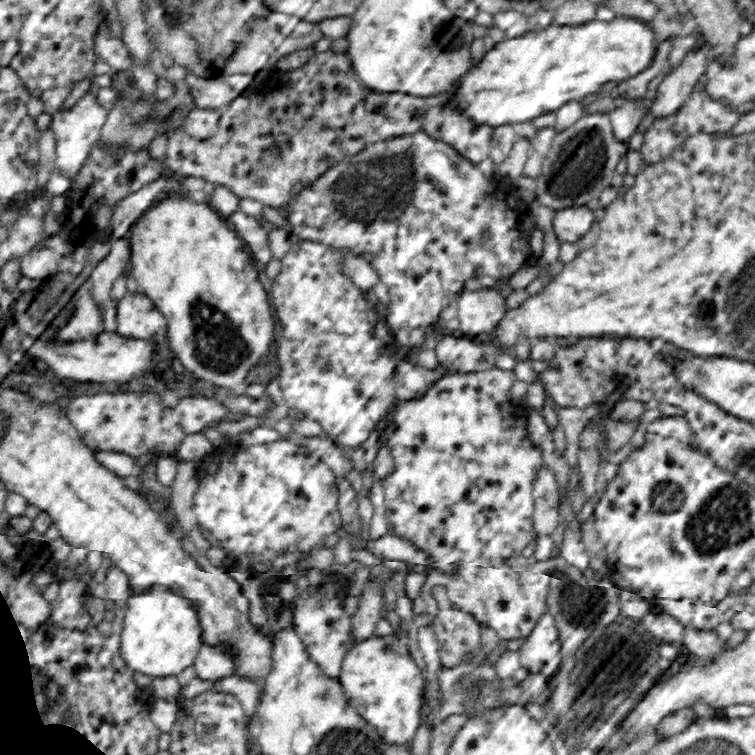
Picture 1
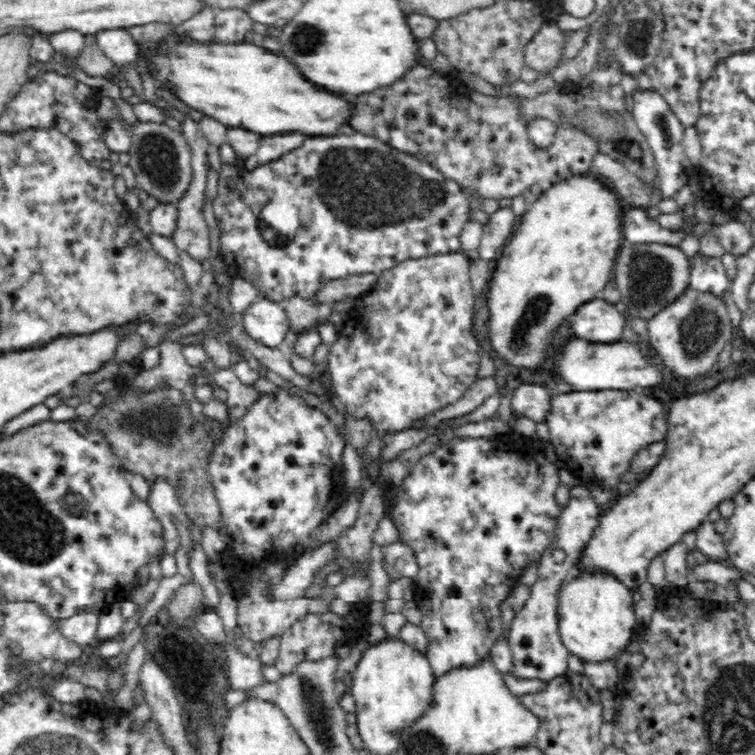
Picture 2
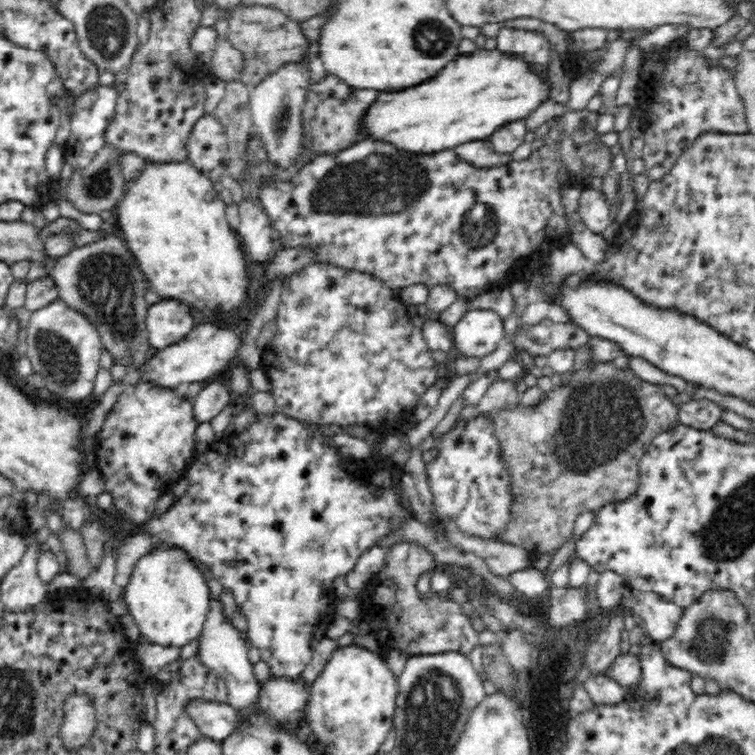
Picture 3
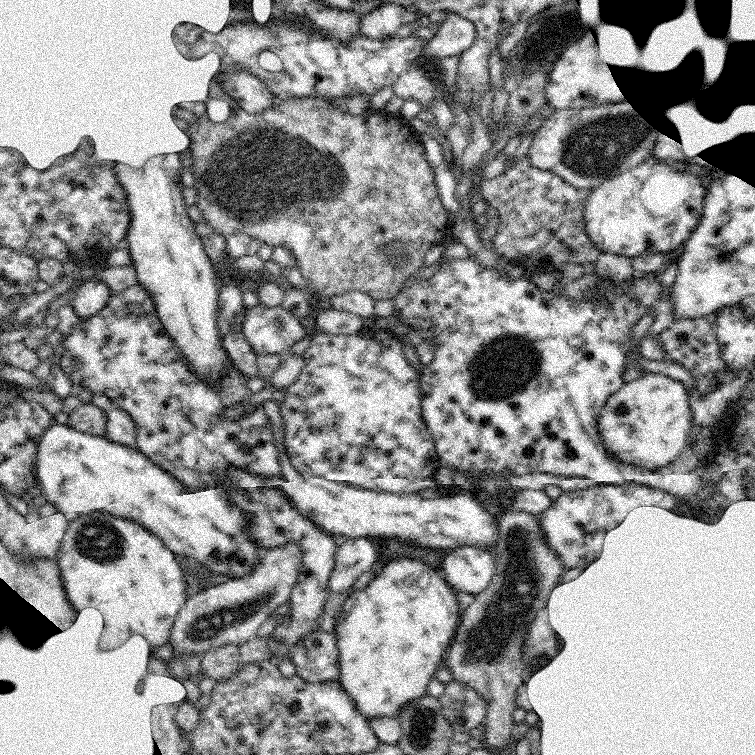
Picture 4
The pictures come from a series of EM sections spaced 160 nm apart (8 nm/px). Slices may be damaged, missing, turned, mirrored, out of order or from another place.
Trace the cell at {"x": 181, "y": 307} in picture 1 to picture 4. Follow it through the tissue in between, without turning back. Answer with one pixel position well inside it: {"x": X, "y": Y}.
{"x": 392, "y": 634}

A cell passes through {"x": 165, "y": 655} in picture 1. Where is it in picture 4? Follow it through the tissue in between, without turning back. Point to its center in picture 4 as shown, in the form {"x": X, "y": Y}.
{"x": 643, "y": 422}

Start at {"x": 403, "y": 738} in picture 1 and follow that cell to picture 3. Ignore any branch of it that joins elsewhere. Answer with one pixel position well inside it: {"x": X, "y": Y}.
{"x": 351, "y": 706}

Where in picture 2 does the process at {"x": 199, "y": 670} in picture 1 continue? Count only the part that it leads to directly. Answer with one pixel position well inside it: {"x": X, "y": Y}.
{"x": 537, "y": 654}

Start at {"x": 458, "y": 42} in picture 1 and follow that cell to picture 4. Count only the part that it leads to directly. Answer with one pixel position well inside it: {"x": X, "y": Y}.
{"x": 128, "y": 586}

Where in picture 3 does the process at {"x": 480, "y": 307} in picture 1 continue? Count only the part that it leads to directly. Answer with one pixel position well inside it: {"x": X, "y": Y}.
{"x": 478, "y": 335}

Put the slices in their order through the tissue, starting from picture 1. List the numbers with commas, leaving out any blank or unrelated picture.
1, 2, 3, 4

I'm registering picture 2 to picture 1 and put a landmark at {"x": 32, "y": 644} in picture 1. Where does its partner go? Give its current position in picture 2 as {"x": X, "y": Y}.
{"x": 734, "y": 642}

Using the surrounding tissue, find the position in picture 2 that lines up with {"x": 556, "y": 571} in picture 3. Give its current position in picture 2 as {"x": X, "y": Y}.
{"x": 198, "y": 571}

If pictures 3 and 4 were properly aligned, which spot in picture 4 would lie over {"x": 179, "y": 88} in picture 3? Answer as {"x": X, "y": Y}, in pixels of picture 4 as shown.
{"x": 279, "y": 706}

